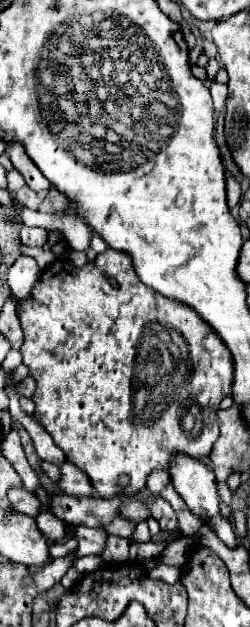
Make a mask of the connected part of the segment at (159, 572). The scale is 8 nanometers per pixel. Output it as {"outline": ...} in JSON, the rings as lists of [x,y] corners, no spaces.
{"outline":[[[161,564],[149,571],[150,578],[160,579],[170,585],[176,583],[180,578],[181,570]]]}

